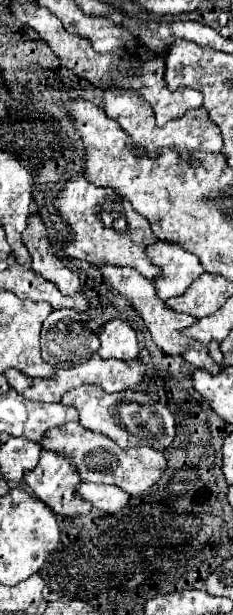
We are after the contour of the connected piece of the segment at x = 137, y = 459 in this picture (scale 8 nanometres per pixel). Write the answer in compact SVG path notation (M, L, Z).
M68 422L64 426L52 428L40 442L40 446L56 452L66 452L66 456L74 456L74 464L78 468L78 474L84 482L96 482L96 484L114 484L122 490L126 490L132 496L140 496L150 486L154 486L164 470L166 470L166 458L160 450L154 450L150 446L136 446L136 448L120 448L114 440L110 440L104 434L94 434L86 430L78 422Z

